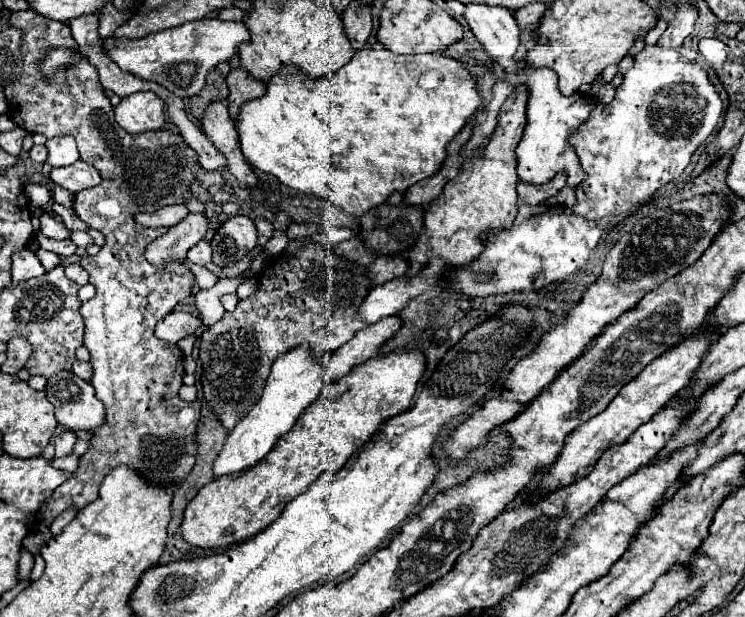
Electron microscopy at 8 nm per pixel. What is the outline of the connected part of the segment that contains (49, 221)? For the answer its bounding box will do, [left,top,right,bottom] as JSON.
[40,212,72,240]

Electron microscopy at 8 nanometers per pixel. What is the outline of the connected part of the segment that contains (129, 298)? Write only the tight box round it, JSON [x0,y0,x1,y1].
[4,10,224,526]

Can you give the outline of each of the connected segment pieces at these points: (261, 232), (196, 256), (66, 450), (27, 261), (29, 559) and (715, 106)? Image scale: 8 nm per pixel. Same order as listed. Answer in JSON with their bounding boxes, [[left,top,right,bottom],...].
[[254,218,274,244],[188,242,212,266],[54,430,76,458],[10,248,44,282],[18,545,34,581],[570,46,722,220]]

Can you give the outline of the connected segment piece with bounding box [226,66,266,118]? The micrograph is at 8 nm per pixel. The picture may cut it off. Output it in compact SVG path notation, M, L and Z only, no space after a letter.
M242 66L238 68L232 68L230 74L226 76L226 82L228 82L228 88L230 88L230 116L236 118L240 106L246 102L246 100L252 100L252 98L260 98L264 96L266 92L266 82L262 80L256 80L248 74L248 70L244 70Z

